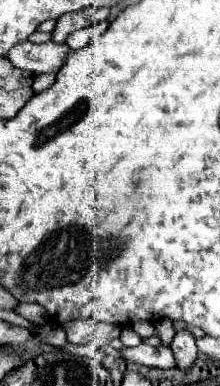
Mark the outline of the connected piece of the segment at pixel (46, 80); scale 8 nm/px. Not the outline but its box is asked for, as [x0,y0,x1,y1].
[32,74,55,93]

